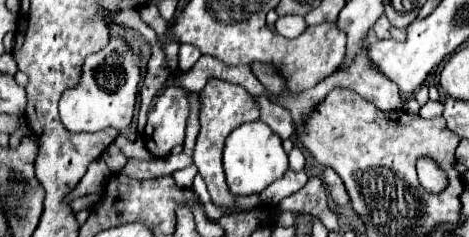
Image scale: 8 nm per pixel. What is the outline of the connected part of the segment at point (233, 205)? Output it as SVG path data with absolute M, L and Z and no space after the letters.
M219 79L209 81L201 95L203 95L203 107L201 107L201 113L199 113L201 129L199 129L199 135L197 135L197 145L195 145L195 155L193 157L195 157L195 165L197 165L199 173L201 173L201 177L207 183L207 189L211 193L211 201L219 209L227 211L229 215L253 209L253 207L261 205L259 195L233 195L229 191L229 185L227 185L227 179L225 179L225 173L223 173L223 157L221 157L221 153L223 153L225 137L235 127L239 127L241 123L257 119L257 105L253 105L253 97L243 87L231 85L227 81L219 81Z

